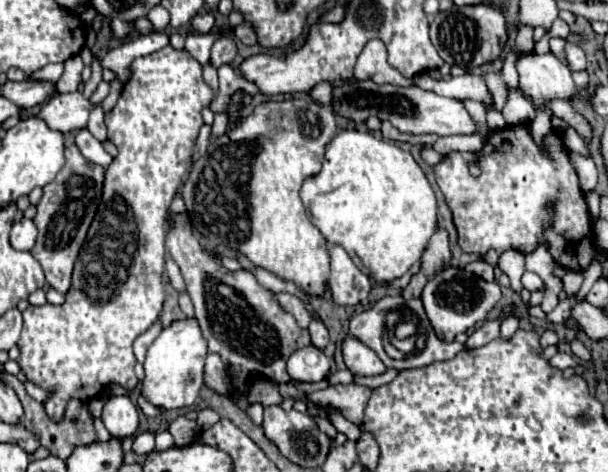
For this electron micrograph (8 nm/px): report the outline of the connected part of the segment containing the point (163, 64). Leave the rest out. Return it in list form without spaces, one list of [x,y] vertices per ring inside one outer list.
[[[166,46],[146,58],[138,58],[132,64],[132,80],[124,84],[114,110],[106,114],[108,138],[118,148],[118,156],[114,158],[112,166],[106,168],[102,204],[76,260],[66,302],[62,306],[28,306],[22,312],[24,328],[18,340],[20,356],[16,362],[30,382],[50,392],[50,398],[44,402],[44,410],[54,422],[64,418],[66,404],[72,398],[88,402],[110,384],[120,384],[130,392],[139,382],[134,372],[137,360],[133,353],[133,342],[152,326],[152,322],[156,322],[162,310],[166,296],[162,282],[166,254],[166,214],[172,198],[178,194],[186,174],[192,168],[194,142],[204,124],[202,110],[210,106],[212,98],[212,88],[202,80],[202,64],[186,50],[174,50]]]

